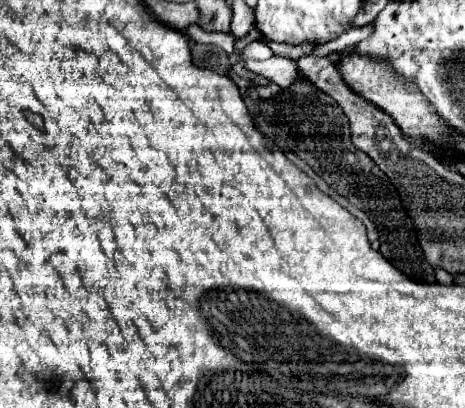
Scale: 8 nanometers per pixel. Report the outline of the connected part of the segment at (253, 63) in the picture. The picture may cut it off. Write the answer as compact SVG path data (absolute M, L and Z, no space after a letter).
M272 56L268 60L248 60L246 62L246 68L274 84L278 84L280 88L290 88L292 82L296 80L298 76L298 66L296 66L296 60L290 60L290 58L284 58L284 56Z

